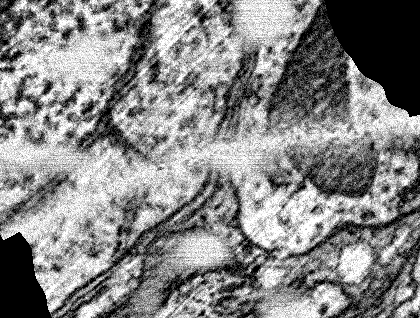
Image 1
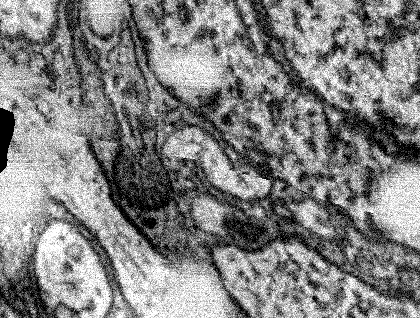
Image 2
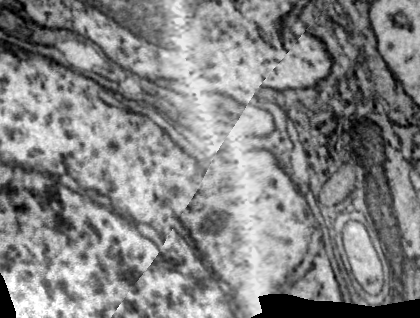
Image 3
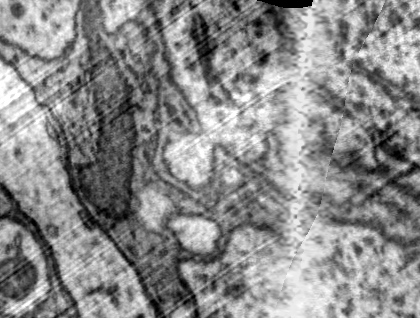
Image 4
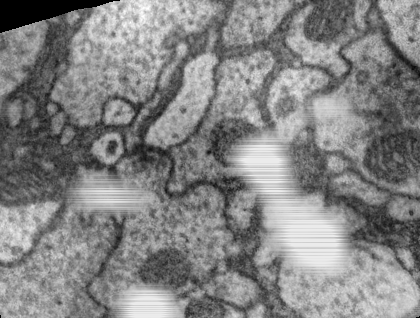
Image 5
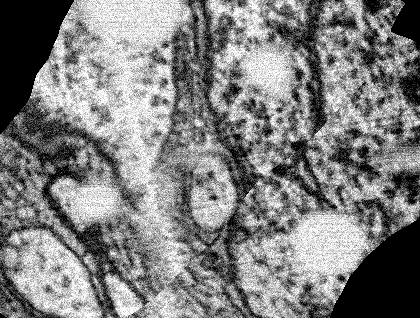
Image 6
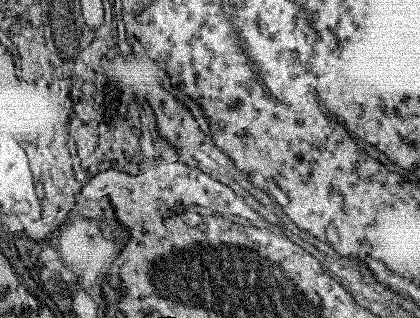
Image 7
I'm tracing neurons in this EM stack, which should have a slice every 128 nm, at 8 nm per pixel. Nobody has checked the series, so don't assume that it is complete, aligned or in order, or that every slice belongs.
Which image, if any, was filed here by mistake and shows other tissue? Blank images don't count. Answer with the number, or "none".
5

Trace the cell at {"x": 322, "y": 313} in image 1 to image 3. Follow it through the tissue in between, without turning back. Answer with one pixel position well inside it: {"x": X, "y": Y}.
{"x": 404, "y": 30}

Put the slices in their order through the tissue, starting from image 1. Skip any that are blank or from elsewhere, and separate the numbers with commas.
1, 7, 3, 6, 2, 4

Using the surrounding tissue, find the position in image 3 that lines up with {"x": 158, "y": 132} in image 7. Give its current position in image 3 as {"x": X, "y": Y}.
{"x": 272, "y": 140}

